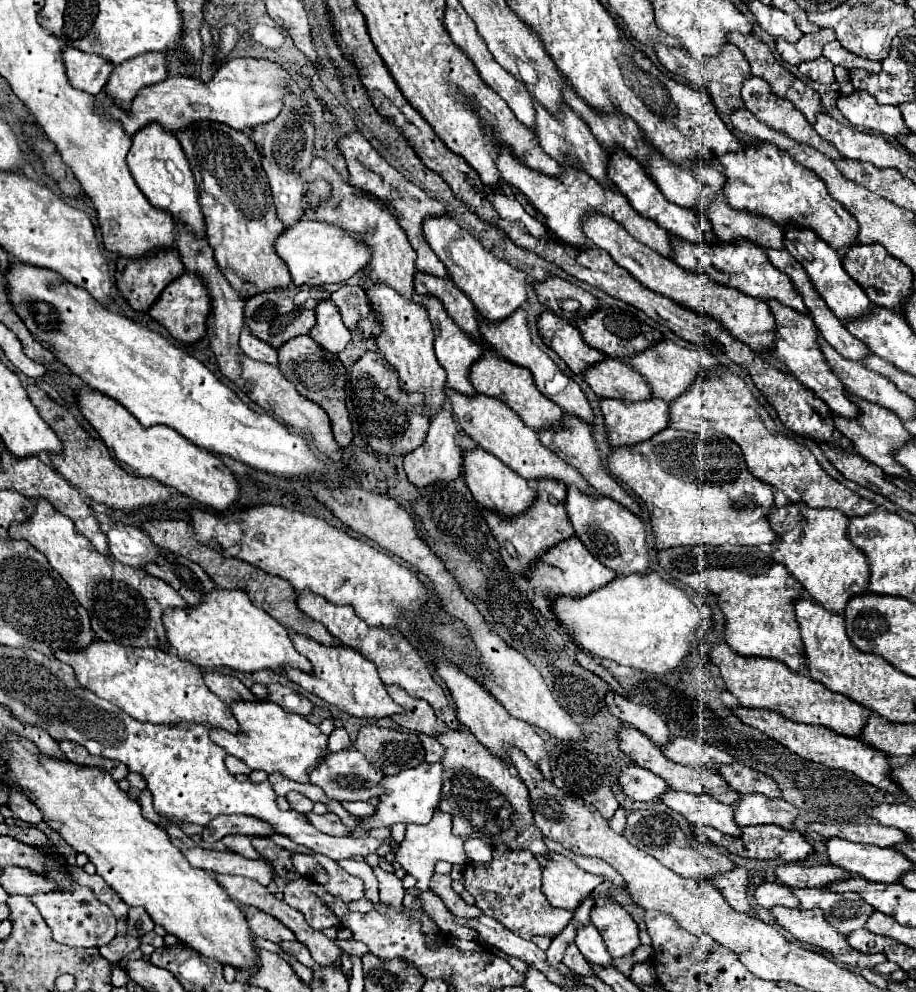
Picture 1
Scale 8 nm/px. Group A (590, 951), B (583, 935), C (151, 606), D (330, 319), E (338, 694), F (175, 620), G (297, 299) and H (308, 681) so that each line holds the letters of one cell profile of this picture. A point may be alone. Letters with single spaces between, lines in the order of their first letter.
A B
C
D
E H
F
G

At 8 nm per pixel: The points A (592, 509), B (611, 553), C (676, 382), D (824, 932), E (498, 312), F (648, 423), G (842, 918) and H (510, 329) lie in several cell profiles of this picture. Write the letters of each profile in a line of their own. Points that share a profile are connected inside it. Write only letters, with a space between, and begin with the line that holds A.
A B
C
D
E
F
G
H

